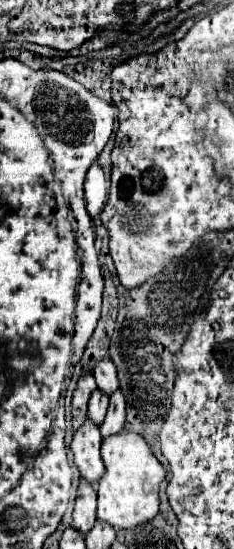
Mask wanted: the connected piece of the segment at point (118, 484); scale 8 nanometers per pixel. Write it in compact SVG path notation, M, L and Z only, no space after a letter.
M126 429L118 435L106 437L102 443L102 459L106 463L106 473L98 481L98 519L120 531L134 529L140 523L156 517L158 485L164 481L166 471L154 457L144 437Z

